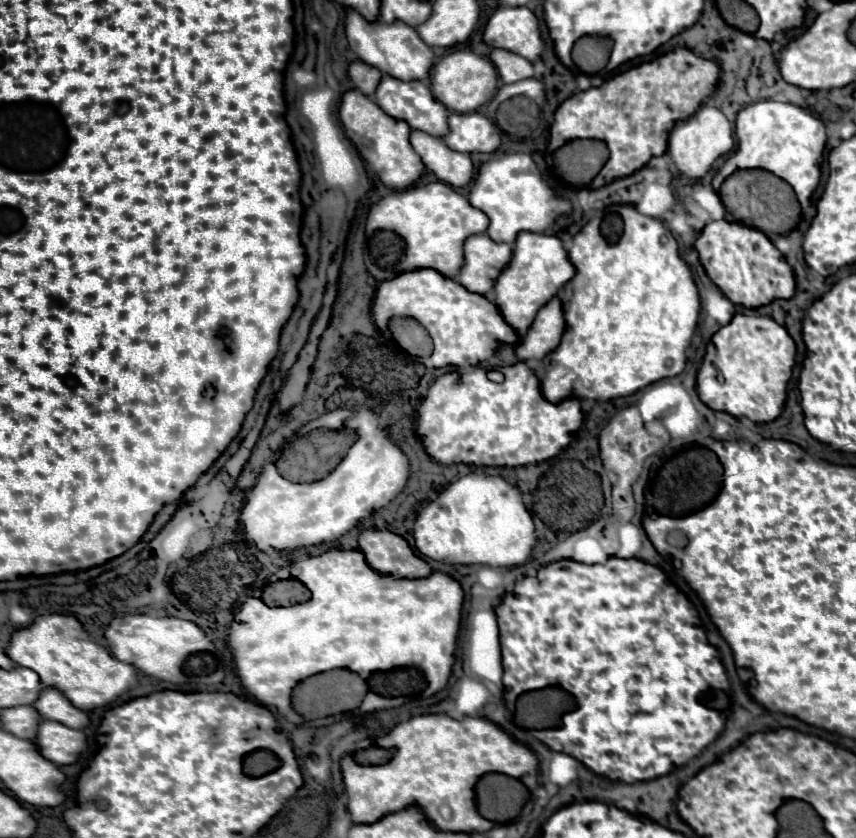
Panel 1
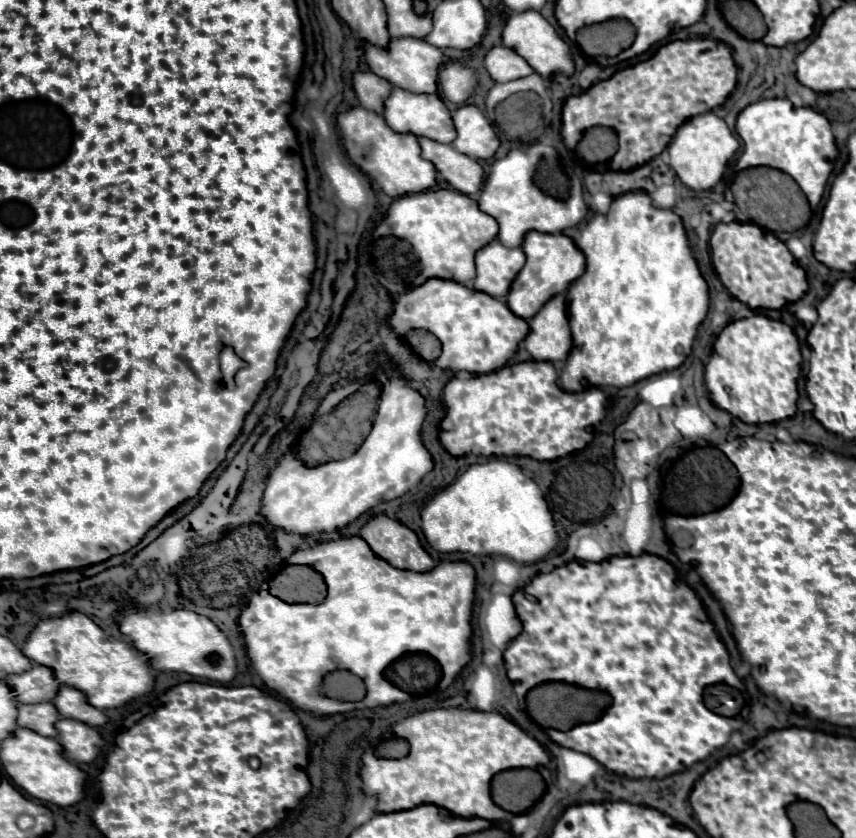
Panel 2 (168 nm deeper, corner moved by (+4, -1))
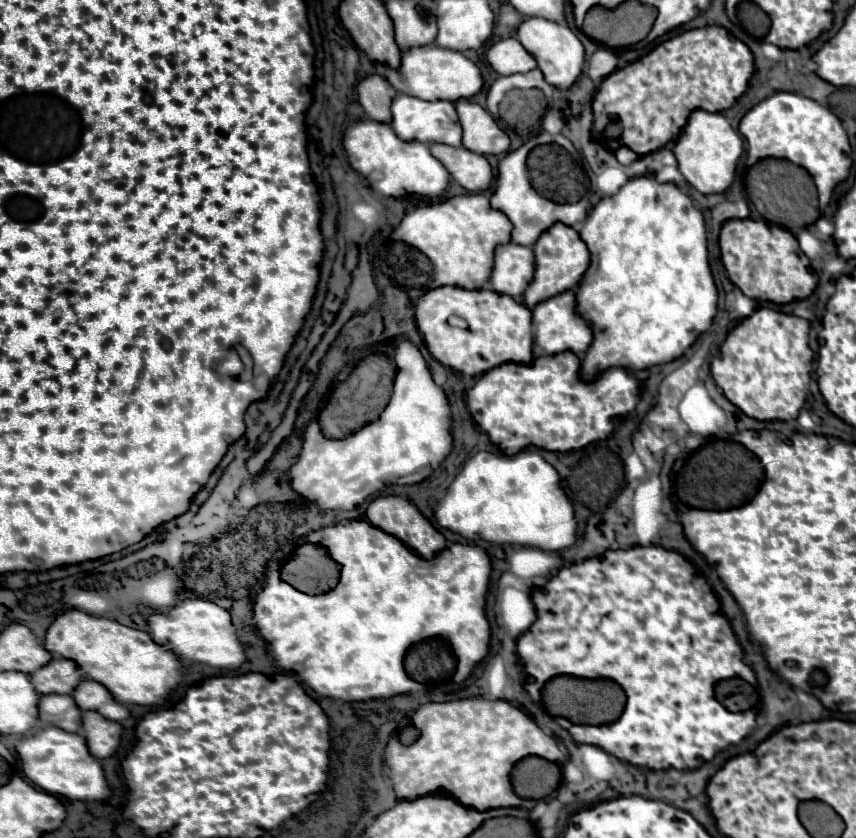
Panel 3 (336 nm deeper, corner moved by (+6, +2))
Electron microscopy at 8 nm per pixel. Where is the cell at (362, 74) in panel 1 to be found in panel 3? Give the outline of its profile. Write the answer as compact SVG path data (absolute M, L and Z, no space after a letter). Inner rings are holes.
M370 75L364 81L360 81L360 85L358 85L360 105L364 107L366 115L372 121L380 121L380 123L392 121L390 105L392 105L392 99L396 97L396 93L398 91L382 75Z

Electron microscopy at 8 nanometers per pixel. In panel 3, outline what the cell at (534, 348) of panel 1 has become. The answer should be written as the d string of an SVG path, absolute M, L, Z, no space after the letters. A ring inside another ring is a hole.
M564 291L556 297L550 297L548 301L542 301L532 311L532 323L534 323L534 341L540 345L546 353L562 353L572 351L576 355L584 355L592 343L592 329L582 319L582 315L576 311L576 295L574 291Z

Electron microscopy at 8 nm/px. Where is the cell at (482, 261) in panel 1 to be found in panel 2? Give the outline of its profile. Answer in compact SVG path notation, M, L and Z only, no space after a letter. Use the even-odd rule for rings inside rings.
M492 240L476 252L474 262L474 290L486 292L498 300L506 300L510 284L526 262L526 256L520 248L506 248L498 244L498 240Z

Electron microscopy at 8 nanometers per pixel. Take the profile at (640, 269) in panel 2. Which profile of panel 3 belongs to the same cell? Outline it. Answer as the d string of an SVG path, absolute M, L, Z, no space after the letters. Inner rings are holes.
M644 175L644 177L634 177L630 179L616 195L612 197L604 197L586 217L584 227L579 232L582 241L588 245L590 255L592 255L592 263L576 291L576 299L578 299L578 313L592 325L594 331L594 341L582 361L582 379L590 381L596 373L608 369L608 367L616 367L622 365L630 371L634 369L648 369L652 365L662 365L668 363L672 359L678 359L696 339L700 333L704 333L710 325L712 319L718 311L718 289L710 271L710 263L708 263L708 241L706 241L706 221L704 221L704 213L694 205L692 197L684 191L680 191L674 183L658 183L654 175Z

